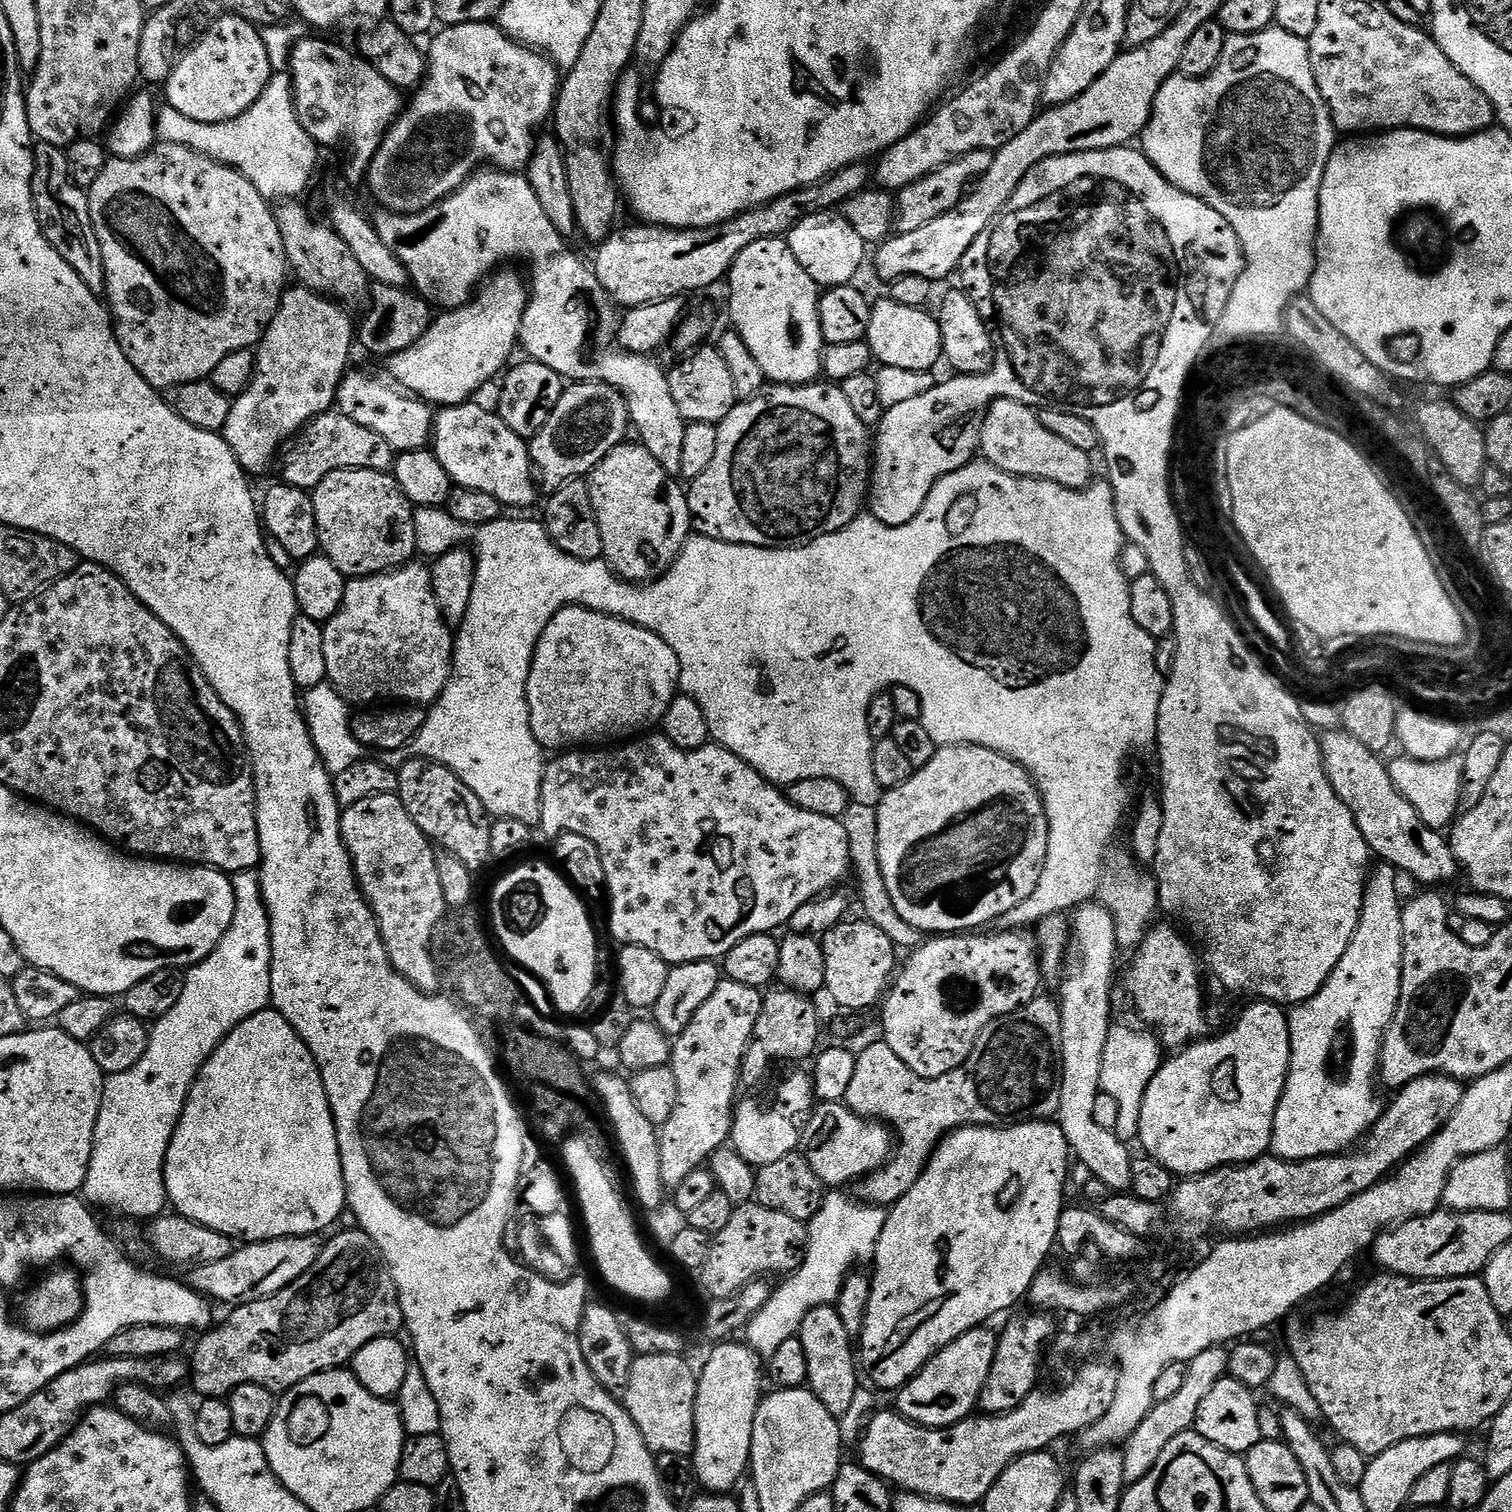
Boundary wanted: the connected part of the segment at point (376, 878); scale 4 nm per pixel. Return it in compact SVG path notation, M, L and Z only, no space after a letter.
M390 793L368 797L356 805L345 807L340 814L340 833L352 859L352 869L356 871L360 893L376 915L376 924L380 928L380 936L384 939L390 962L419 992L439 993L440 972L436 969L432 948L434 952L434 941L445 923L444 912L449 911L449 906L446 898L442 898L442 882L438 878L436 865L437 849L428 836L422 834L418 826L414 826L414 818L406 814L406 806L402 806L399 795Z

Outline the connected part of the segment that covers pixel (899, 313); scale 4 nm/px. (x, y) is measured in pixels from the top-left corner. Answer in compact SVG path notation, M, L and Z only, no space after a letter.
M890 298L875 301L872 304L870 314L870 326L868 327L867 341L872 351L875 363L880 366L898 366L898 370L918 370L919 372L932 372L936 363L941 363L944 347L942 346L942 334L940 322L931 311L914 306L901 306Z

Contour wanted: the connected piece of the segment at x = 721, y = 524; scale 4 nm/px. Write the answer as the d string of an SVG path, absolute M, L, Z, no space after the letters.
M813 382L811 384L782 384L769 387L755 396L753 400L737 403L735 408L726 414L726 418L718 425L718 446L710 466L697 478L691 481L687 489L688 505L692 515L695 531L701 536L709 536L731 544L749 544L759 548L795 548L798 544L809 544L811 540L822 538L826 534L835 534L861 515L868 499L870 473L874 459L874 448L870 443L869 425L863 424L854 414L846 394L842 394L839 386L832 382Z

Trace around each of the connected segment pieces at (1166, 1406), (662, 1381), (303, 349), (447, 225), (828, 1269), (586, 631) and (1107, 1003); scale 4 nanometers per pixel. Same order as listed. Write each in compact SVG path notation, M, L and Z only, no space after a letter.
M1221 1346L1202 1350L1198 1358L1189 1360L1187 1363L1186 1379L1184 1385L1179 1388L1166 1402L1155 1402L1152 1409L1142 1418L1142 1423L1138 1425L1138 1430L1130 1434L1130 1438L1124 1441L1122 1451L1124 1458L1122 1462L1122 1474L1124 1475L1125 1485L1137 1484L1154 1470L1162 1450L1172 1439L1178 1438L1178 1434L1193 1431L1196 1419L1198 1418L1198 1406L1202 1406L1202 1398L1210 1394L1212 1387L1228 1373L1229 1349Z
M680 1354L637 1355L632 1362L628 1386L622 1393L624 1408L654 1454L691 1456L696 1445L694 1402L698 1376L684 1358Z
M289 287L280 297L278 310L255 349L256 374L247 390L233 399L230 418L226 418L222 433L230 450L234 450L234 458L238 458L252 478L262 475L275 460L277 463L285 445L299 436L317 416L333 411L338 386L350 368L348 359L352 356L352 344L354 348L354 324L352 328L351 318L344 313L347 311L337 301L321 296L319 292L295 287Z
M484 166L473 172L457 192L451 192L446 199L426 210L405 216L401 212L387 210L377 213L374 223L378 238L382 238L382 242L386 242L386 250L393 252L398 262L406 266L411 287L429 305L437 309L440 307L440 310L460 308L468 303L485 277L493 270L507 265L504 264L507 260L525 260L528 263L530 291L520 327L519 347L522 352L524 348L523 355L527 359L542 362L542 366L550 366L550 370L563 376L565 381L609 384L611 388L619 390L628 401L630 424L634 432L640 435L637 436L639 443L650 450L650 454L654 454L662 470L666 470L673 478L680 476L686 421L674 403L674 397L670 395L667 371L663 367L660 369L647 355L625 352L620 347L617 305L609 300L595 271L589 265L587 268L572 253L568 245L571 243L566 237L554 230L554 222L546 218L546 210L542 210L542 202L538 202L538 194L534 194L534 186L530 186L527 175Z
M829 1191L818 1214L808 1225L808 1240L803 1262L795 1272L777 1285L771 1298L744 1329L745 1343L763 1361L774 1355L787 1339L799 1335L802 1319L822 1305L835 1305L845 1278L860 1262L871 1261L876 1254L878 1239L884 1234L889 1211L879 1205L868 1205L844 1195L843 1191Z
M570 607L564 608L546 626L546 630L540 636L538 646L534 650L532 665L528 667L528 709L530 710L530 730L534 730L534 738L540 743L541 748L551 750L572 750L577 746L588 746L591 740L597 740L597 745L604 746L607 740L620 742L625 739L635 728L648 730L651 724L659 725L664 719L670 702L678 694L680 687L680 667L678 666L678 654L658 634L654 634L645 628L639 628L628 620L622 620L618 616L607 616L605 612L592 612L588 608Z
M1089 902L1075 909L1070 920L1070 943L1066 949L1066 963L1062 969L1060 984L1060 1017L1062 1018L1062 1058L1060 1059L1060 1111L1058 1123L1060 1132L1066 1134L1071 1155L1077 1161L1085 1163L1095 1179L1106 1182L1113 1193L1124 1194L1131 1189L1130 1166L1133 1157L1128 1156L1129 1145L1116 1137L1115 1132L1102 1130L1094 1122L1094 1102L1098 1099L1100 1079L1102 1078L1102 1050L1106 1050L1106 1038L1112 1014L1112 979L1116 976L1116 923L1104 909L1103 904Z

